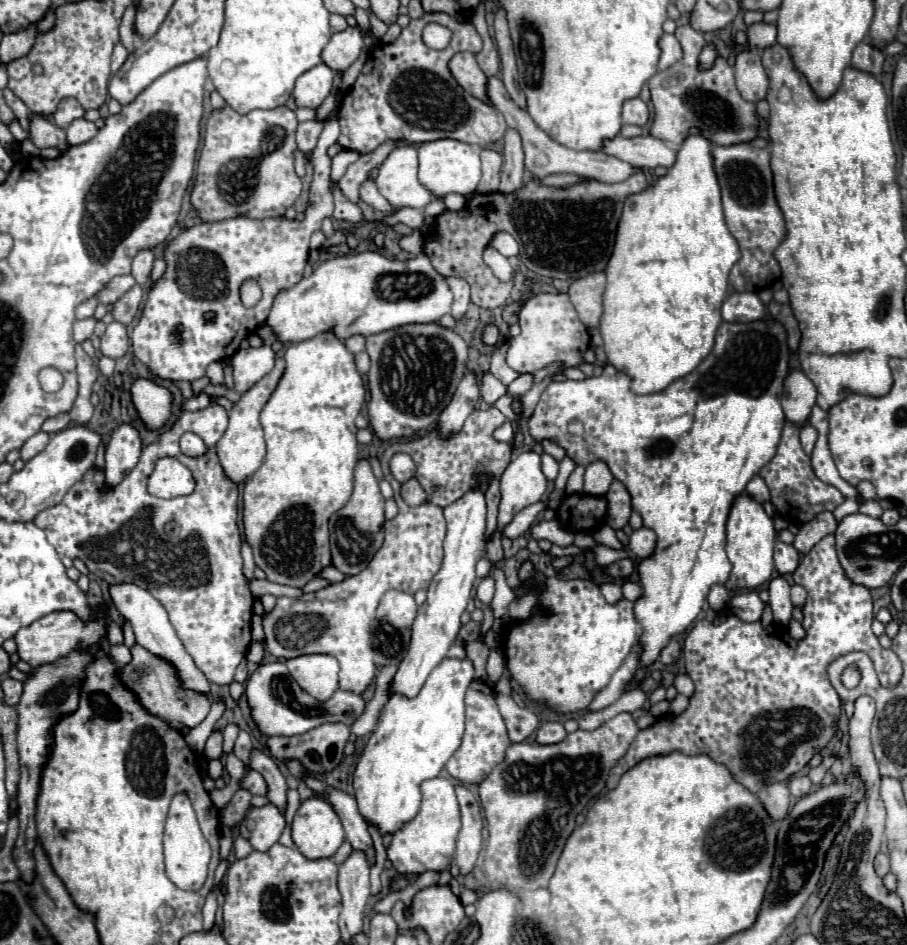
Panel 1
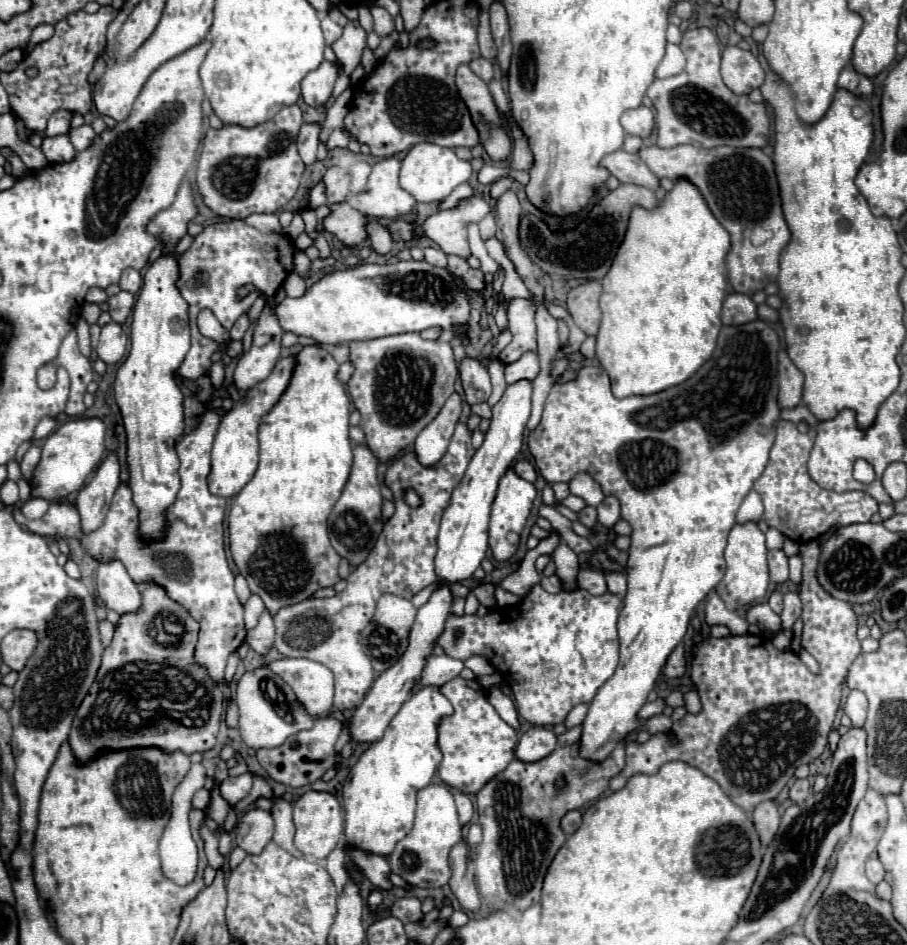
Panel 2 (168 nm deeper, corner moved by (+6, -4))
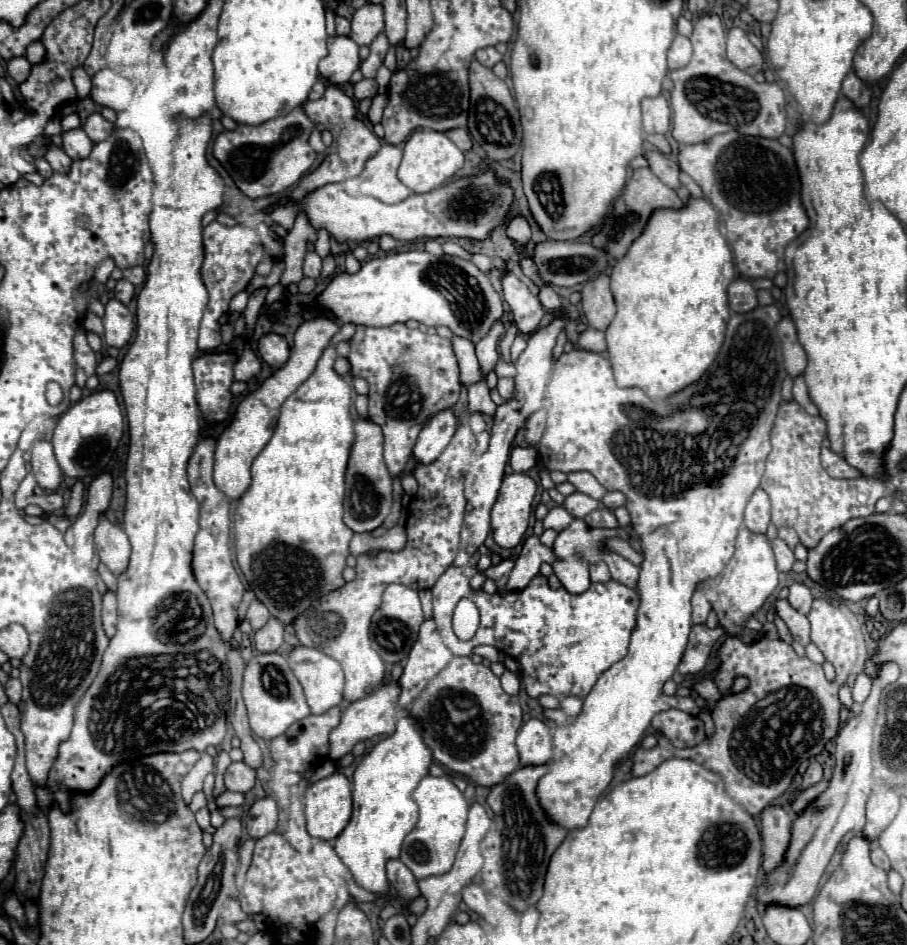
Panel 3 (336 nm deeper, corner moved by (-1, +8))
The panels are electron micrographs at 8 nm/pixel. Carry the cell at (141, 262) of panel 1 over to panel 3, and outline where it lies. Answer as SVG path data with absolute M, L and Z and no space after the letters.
M141 266L125 268L125 270L123 270L123 276L125 276L125 280L129 280L131 284L139 286L139 284L143 284L143 280L145 280L145 270L143 270Z

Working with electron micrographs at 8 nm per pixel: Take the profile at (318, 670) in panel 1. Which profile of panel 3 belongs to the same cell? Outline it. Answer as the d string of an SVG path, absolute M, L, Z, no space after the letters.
M297 646L289 654L289 666L303 686L313 714L323 714L343 700L343 670L337 660L317 648Z

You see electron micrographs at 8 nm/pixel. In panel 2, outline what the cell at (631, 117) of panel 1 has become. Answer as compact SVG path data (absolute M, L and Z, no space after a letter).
M638 106L634 110L626 110L622 114L622 128L628 134L640 136L640 138L650 136L650 132L654 128L654 114L652 114L652 110L646 108L646 106Z

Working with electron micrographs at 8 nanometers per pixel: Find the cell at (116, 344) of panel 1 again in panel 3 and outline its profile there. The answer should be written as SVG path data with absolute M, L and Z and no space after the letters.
M111 298L105 306L105 342L115 348L123 348L129 344L133 330L135 330L135 320L131 312L127 310L125 304L121 304L117 298Z

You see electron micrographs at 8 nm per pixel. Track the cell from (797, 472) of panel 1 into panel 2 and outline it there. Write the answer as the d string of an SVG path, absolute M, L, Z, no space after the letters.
M780 420L776 426L776 440L770 450L770 460L762 476L754 482L754 490L764 502L764 522L778 528L784 536L796 542L808 542L824 534L830 526L846 526L854 522L870 522L870 516L878 510L876 500L866 492L830 492L810 480L806 462L814 446L816 430L798 432L794 422Z

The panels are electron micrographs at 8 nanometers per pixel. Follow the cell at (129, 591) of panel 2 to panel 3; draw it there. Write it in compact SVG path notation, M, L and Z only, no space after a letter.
M105 514L99 516L99 524L95 528L95 550L99 560L113 572L121 574L127 568L131 544L121 526L115 526L107 520Z

